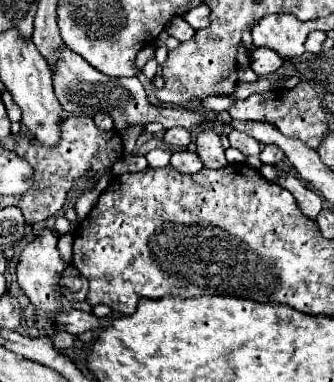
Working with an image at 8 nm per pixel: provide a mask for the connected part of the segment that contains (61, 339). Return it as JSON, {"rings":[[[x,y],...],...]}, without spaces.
{"rings":[[[43,229],[19,255],[17,259],[17,281],[19,281],[19,287],[27,293],[27,297],[31,299],[31,303],[35,305],[35,311],[37,311],[37,325],[47,329],[55,347],[59,351],[65,351],[67,347],[73,345],[73,335],[69,333],[63,333],[63,331],[57,331],[53,321],[49,321],[59,309],[61,309],[61,291],[59,291],[59,271],[65,269],[65,263],[61,261],[59,257],[59,251],[57,251],[57,235],[51,231],[51,229]]]}

